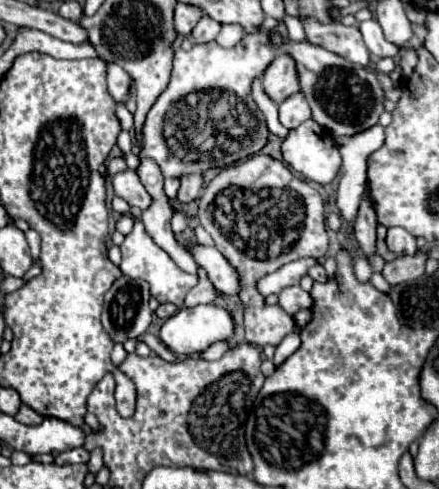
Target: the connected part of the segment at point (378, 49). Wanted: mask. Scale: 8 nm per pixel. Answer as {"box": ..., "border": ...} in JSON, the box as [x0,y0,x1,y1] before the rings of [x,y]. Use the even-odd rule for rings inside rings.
{"box":[359,19,399,57],"border":[[[375,19],[359,23],[359,31],[363,35],[363,41],[373,57],[395,57],[399,47],[389,43],[381,31],[381,25]]]}

